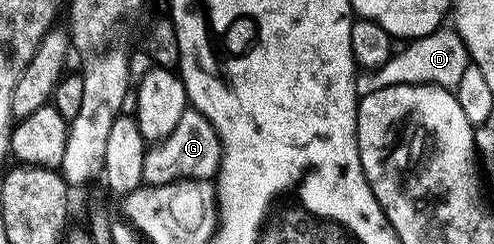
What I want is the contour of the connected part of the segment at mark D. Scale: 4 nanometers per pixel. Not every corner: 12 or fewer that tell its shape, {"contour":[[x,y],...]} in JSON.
{"contour":[[455,29],[409,41],[356,75],[359,97],[386,86],[455,90],[470,66]]}

